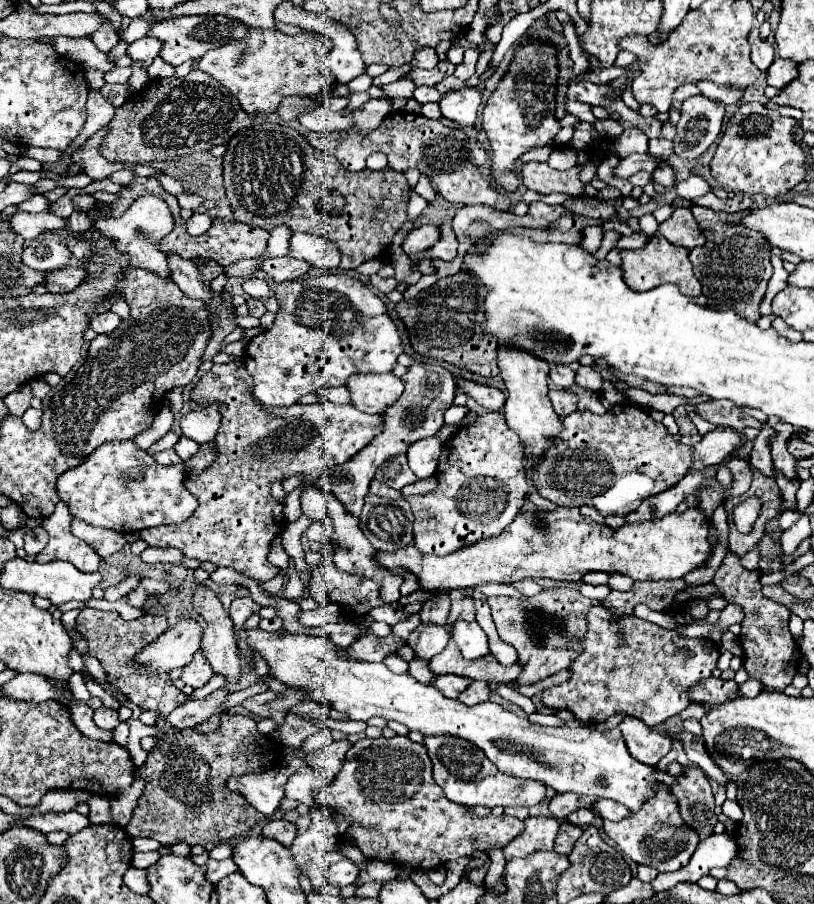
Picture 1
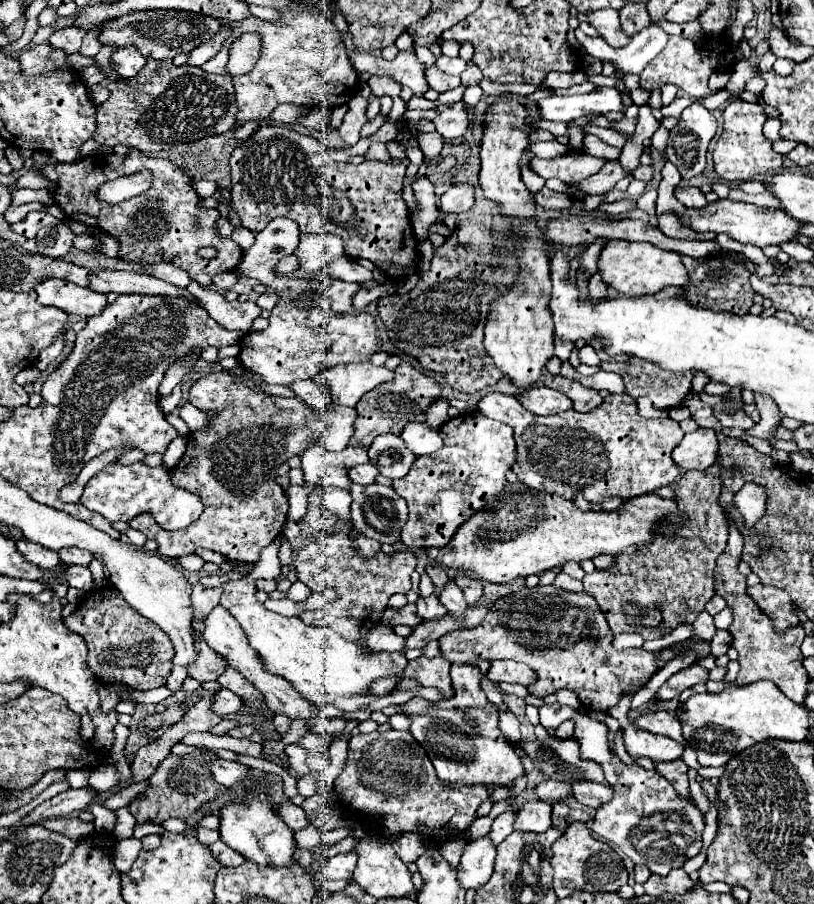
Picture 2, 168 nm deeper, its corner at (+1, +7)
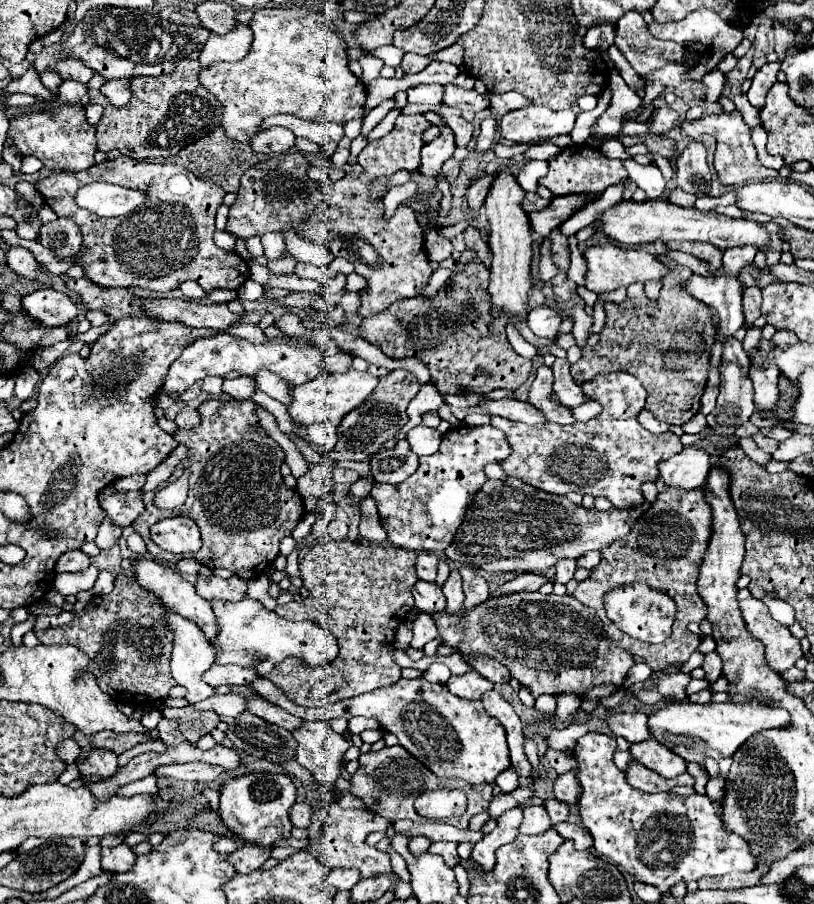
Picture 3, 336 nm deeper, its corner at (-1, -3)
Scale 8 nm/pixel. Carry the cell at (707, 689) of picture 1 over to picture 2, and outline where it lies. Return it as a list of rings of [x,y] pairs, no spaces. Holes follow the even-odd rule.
[[[693,664],[693,666],[685,668],[685,670],[673,674],[673,676],[659,688],[657,698],[663,700],[663,702],[665,702],[665,700],[671,700],[671,698],[677,698],[685,688],[691,688],[691,686],[695,686],[695,684],[699,684],[699,682],[707,682],[707,674],[709,674],[709,672],[707,672],[705,668]]]

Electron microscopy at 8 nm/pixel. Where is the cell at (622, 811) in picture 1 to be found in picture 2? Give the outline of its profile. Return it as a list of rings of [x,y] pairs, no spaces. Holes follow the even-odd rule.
[[[587,780],[573,782],[571,794],[579,804],[583,804],[587,808],[597,808],[603,802],[607,802],[607,798],[611,798],[611,790],[607,790],[605,784],[595,784],[595,782],[587,782]]]

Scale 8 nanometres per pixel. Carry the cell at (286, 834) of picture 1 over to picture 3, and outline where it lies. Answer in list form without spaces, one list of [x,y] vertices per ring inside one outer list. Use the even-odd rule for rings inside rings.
[[[295,804],[291,808],[289,818],[291,818],[291,822],[293,822],[295,828],[307,828],[311,824],[311,814],[313,812],[311,812],[309,804]]]

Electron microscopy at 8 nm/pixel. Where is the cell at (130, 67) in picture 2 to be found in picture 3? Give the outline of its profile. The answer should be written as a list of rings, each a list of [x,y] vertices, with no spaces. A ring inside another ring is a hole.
[[[121,78],[121,80],[107,80],[101,86],[101,92],[111,100],[113,106],[123,106],[129,102],[131,92],[129,92],[129,80]]]

